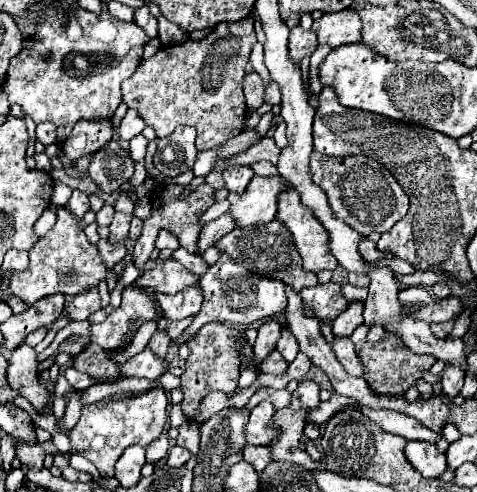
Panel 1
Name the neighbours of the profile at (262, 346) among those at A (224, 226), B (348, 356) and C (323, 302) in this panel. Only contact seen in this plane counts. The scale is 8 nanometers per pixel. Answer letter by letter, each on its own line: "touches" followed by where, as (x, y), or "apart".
A: apart
B: apart
C: apart

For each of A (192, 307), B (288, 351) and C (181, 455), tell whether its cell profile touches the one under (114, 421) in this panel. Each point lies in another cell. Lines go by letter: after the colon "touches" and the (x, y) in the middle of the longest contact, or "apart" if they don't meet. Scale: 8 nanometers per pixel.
A: apart
B: apart
C: apart

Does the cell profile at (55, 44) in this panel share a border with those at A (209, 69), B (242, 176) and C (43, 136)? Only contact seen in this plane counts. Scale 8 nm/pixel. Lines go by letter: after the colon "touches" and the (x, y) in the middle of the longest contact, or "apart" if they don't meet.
A: touches (126, 79)
B: apart
C: touches (52, 124)

